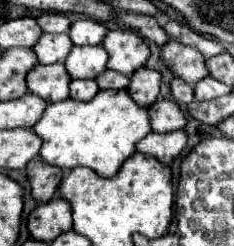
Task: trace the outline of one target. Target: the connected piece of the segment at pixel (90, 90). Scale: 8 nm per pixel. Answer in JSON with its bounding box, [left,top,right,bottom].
[70,80,98,100]

